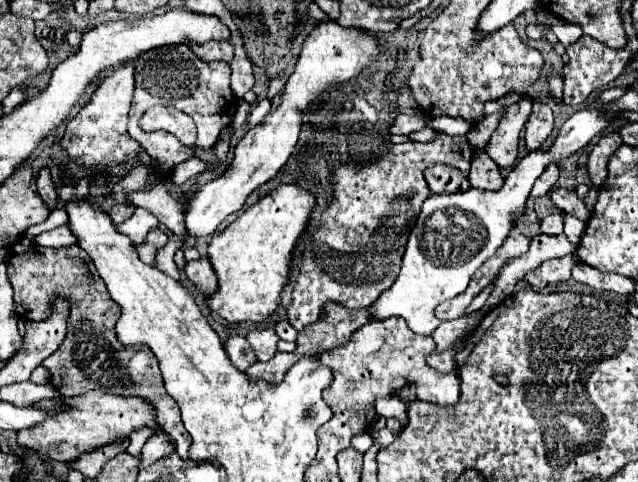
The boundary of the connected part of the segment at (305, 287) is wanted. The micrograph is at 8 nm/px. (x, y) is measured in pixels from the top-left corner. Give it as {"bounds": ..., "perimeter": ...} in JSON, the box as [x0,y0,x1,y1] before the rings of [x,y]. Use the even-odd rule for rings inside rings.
{"bounds":[288,134,474,332],"perimeter":[[[440,134],[428,144],[394,144],[384,158],[378,158],[370,166],[336,168],[332,174],[334,200],[322,214],[312,242],[304,248],[300,276],[292,292],[294,300],[288,308],[290,324],[300,332],[320,318],[326,302],[338,302],[346,308],[360,310],[368,308],[388,290],[400,272],[402,254],[420,206],[424,198],[430,196],[424,170],[434,164],[448,164],[458,166],[458,170],[468,176],[472,156],[474,150],[470,150],[466,136]],[[358,242],[366,246],[366,250],[352,250]]]}

